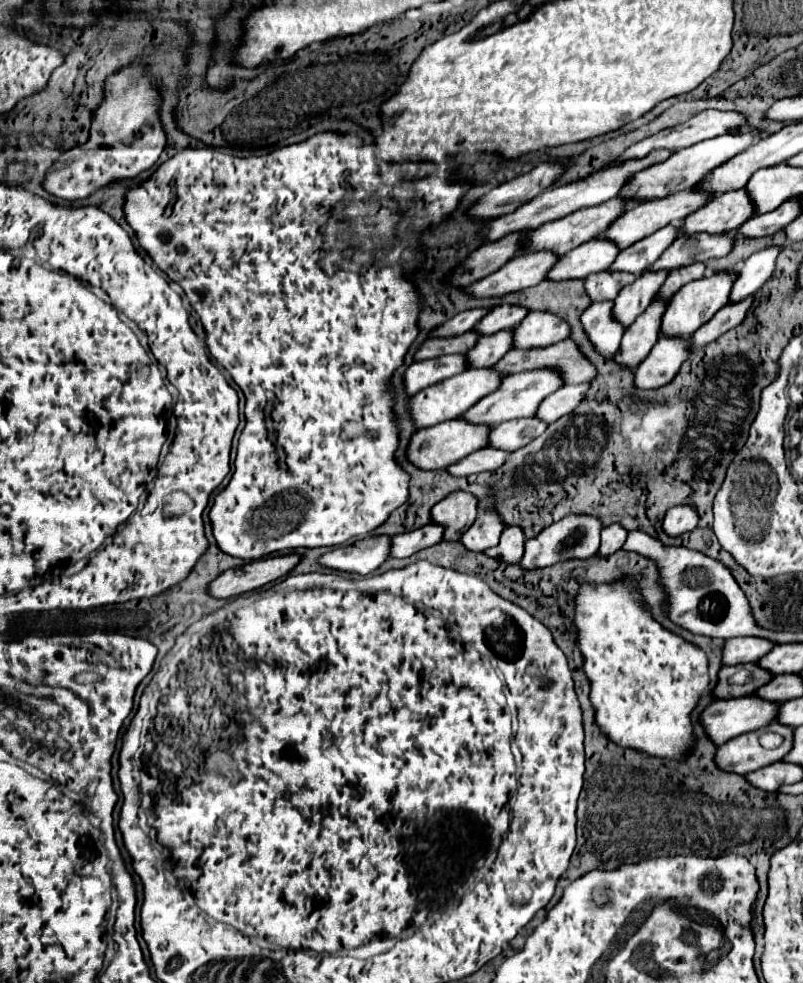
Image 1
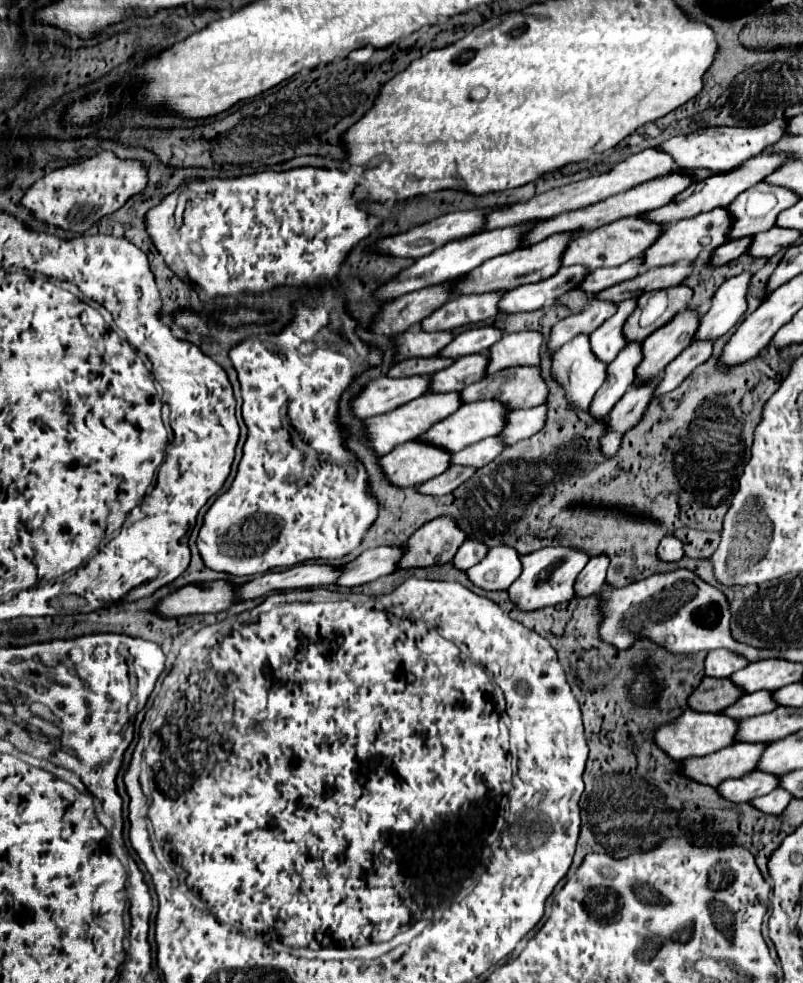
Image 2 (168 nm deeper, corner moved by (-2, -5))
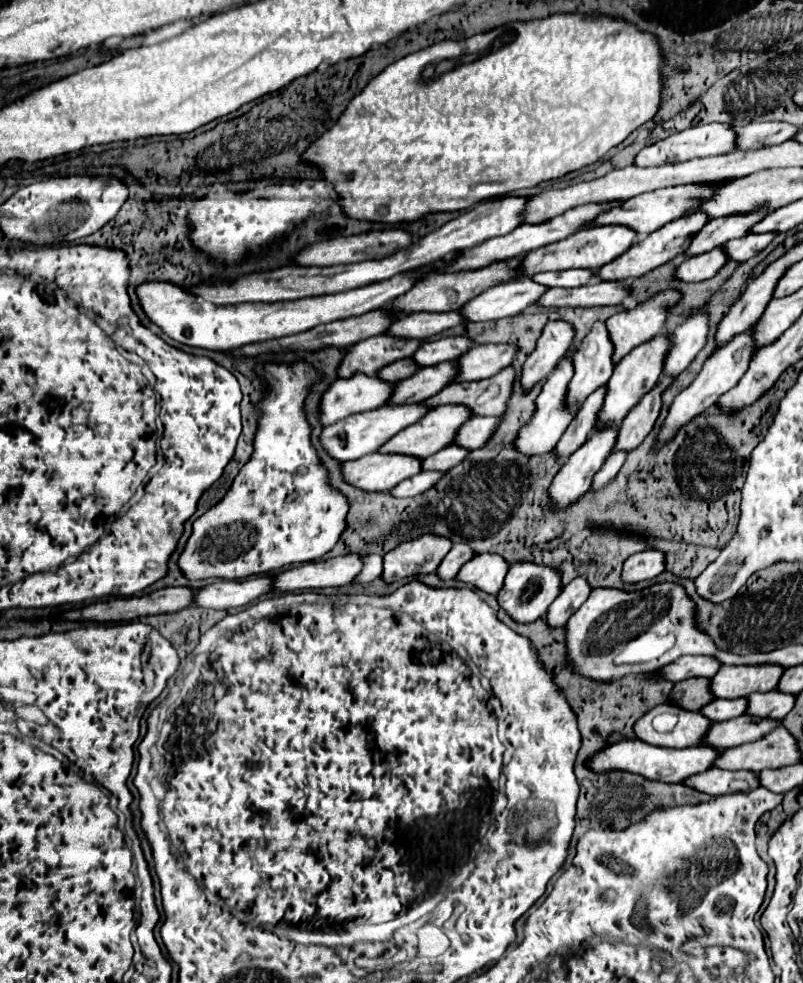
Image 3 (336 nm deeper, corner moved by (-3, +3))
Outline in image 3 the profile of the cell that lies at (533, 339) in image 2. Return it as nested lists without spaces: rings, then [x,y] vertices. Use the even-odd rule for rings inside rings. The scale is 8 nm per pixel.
[[[474,345],[456,361],[458,373],[452,383],[488,379],[510,365],[512,353],[512,345]]]

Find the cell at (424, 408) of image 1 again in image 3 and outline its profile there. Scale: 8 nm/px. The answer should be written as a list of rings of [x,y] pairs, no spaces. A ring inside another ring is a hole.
[[[382,405],[380,409],[372,409],[372,411],[364,411],[364,413],[356,413],[350,415],[334,425],[328,425],[322,429],[320,433],[320,441],[324,451],[336,459],[336,461],[350,461],[350,459],[358,459],[362,455],[368,453],[376,453],[380,449],[380,445],[384,445],[384,441],[392,439],[398,431],[402,431],[404,427],[412,425],[414,421],[418,421],[428,409],[424,405]]]

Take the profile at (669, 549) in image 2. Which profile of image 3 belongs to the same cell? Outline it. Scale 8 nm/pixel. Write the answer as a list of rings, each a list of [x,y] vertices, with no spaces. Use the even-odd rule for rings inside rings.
[[[646,549],[624,561],[622,581],[628,585],[636,585],[640,581],[654,579],[662,571],[664,571],[664,555],[656,549]]]

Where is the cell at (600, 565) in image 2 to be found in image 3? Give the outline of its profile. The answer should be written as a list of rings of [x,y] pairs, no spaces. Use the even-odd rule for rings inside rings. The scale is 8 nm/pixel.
[[[574,579],[572,583],[568,583],[560,597],[556,597],[556,601],[550,605],[548,615],[546,615],[546,623],[548,627],[562,627],[566,625],[566,621],[572,617],[572,613],[588,599],[590,589],[588,589],[588,581],[584,579]]]

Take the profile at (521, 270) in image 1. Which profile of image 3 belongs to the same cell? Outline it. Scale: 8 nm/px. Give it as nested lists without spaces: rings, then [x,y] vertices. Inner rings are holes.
[[[416,313],[412,317],[400,317],[388,327],[390,337],[406,337],[426,341],[444,329],[460,325],[460,313]]]

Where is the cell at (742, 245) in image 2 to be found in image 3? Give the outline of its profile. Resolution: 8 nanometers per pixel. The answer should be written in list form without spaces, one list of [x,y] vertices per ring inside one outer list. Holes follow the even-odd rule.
[[[722,247],[712,249],[712,253],[702,253],[700,257],[688,257],[684,263],[680,263],[676,267],[674,277],[684,283],[706,281],[706,279],[714,277],[726,261],[728,261],[728,257],[724,257]]]

